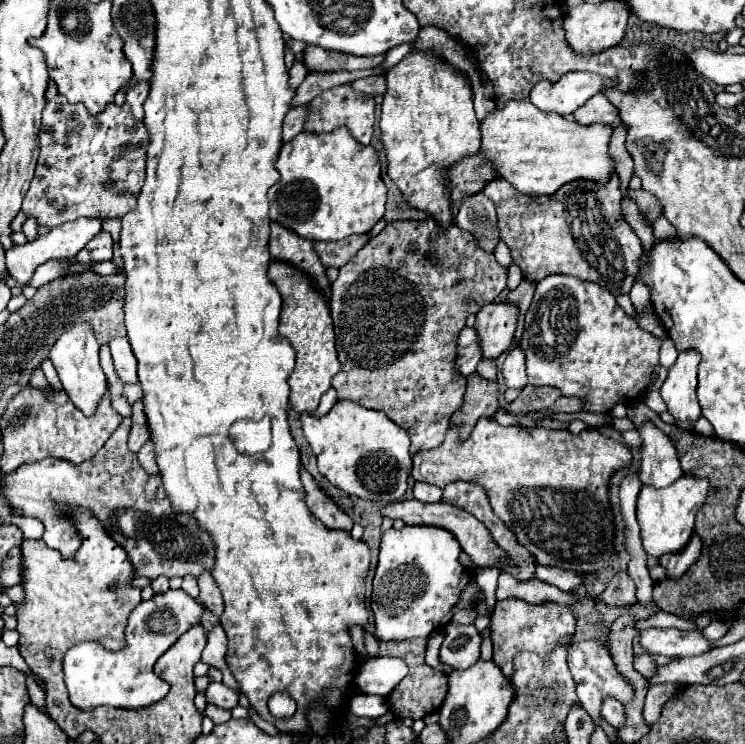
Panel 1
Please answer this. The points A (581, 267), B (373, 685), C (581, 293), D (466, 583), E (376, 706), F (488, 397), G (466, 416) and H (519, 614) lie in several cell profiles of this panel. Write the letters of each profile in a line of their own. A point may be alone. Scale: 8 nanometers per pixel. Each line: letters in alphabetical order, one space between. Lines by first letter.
A
B
C
D
E
F G
H

